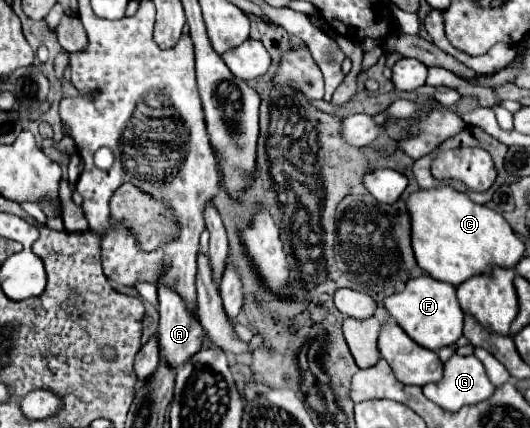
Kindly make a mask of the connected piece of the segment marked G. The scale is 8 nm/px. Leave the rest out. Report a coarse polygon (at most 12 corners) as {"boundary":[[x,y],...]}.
{"boundary":[[453,354],[425,398],[449,412],[487,400],[481,360]]}

